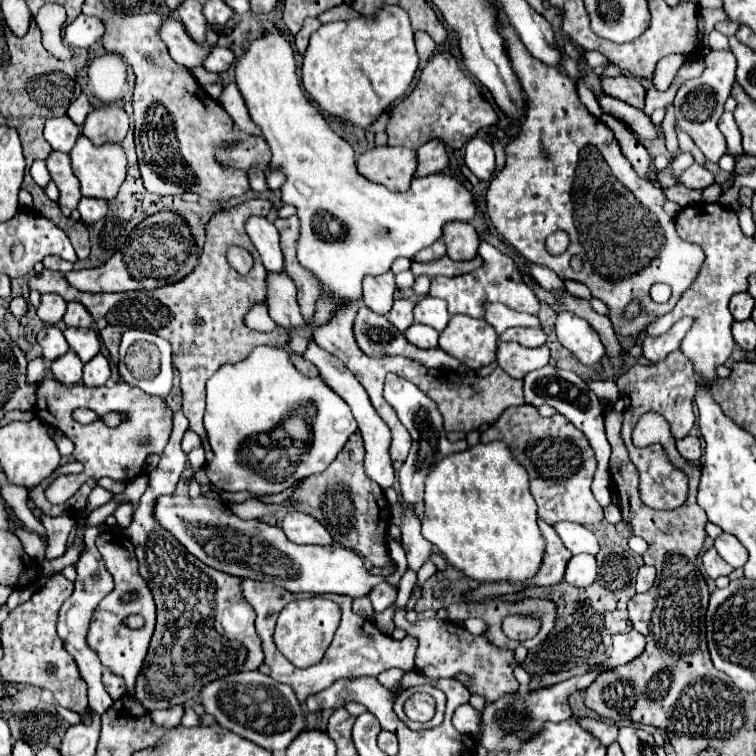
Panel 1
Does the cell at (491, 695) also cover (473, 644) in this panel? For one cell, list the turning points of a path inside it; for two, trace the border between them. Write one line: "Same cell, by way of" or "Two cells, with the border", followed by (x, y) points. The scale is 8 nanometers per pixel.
Same cell, by way of (478, 670)

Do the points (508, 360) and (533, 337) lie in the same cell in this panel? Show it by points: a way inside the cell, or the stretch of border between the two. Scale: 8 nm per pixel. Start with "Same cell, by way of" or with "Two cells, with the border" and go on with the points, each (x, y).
Two cells, with the border (499, 341), (514, 341), (515, 343), (520, 343), (521, 345), (530, 348), (542, 347), (546, 344)

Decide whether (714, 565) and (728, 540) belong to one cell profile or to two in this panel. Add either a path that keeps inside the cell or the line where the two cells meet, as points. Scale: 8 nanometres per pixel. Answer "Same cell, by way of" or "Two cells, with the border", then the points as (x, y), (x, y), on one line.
Two cells, with the border (715, 546), (717, 553), (719, 553), (719, 555), (729, 565), (731, 565), (731, 567), (733, 567), (734, 570)

